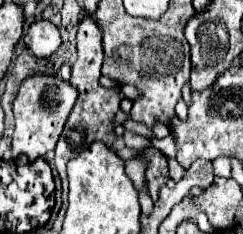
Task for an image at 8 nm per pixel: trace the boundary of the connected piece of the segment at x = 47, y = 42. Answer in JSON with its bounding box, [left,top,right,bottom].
[23,20,61,58]

